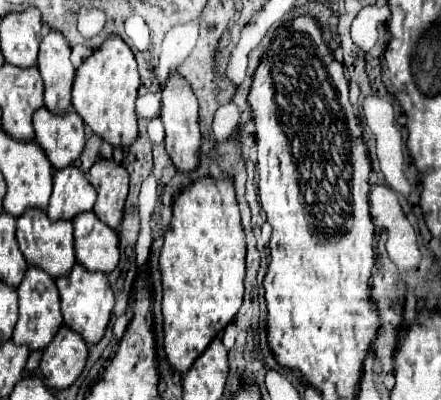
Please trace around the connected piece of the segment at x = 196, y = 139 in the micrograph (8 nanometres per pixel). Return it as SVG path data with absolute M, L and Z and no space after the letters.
M172 75L170 81L164 85L160 119L166 129L166 151L174 163L174 169L180 173L196 171L198 163L200 163L198 153L200 153L200 143L202 143L202 135L198 129L198 101L184 77Z

